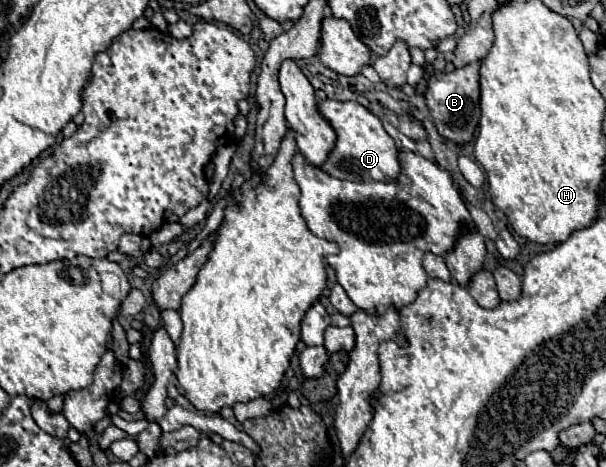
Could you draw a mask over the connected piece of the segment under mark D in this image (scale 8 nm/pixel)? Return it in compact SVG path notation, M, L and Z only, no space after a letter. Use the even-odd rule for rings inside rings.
M324 100L318 104L320 114L332 124L338 134L336 148L328 156L328 160L320 166L334 178L352 180L352 182L392 182L400 174L398 162L398 148L394 140L384 130L378 116L374 116L368 108L358 102L338 102L338 100Z

